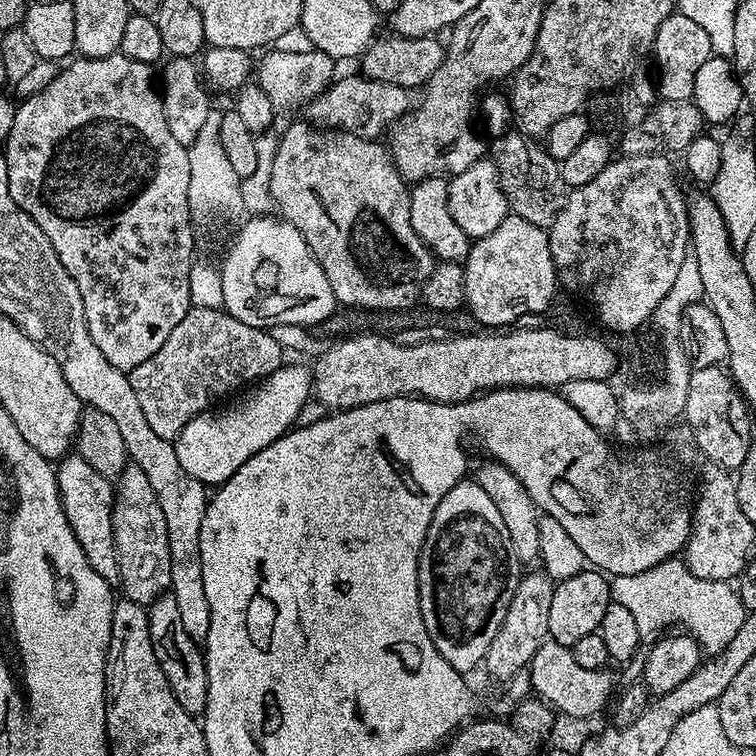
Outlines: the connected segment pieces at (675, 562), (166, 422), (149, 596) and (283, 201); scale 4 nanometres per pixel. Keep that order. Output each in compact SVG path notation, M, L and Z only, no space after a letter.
M673 558L654 566L650 570L642 570L642 574L626 574L625 576L613 576L610 580L610 596L613 601L621 603L630 610L637 623L641 637L648 638L651 632L663 633L672 630L677 624L677 629L683 630L687 635L696 639L705 653L715 654L726 650L730 646L730 638L742 630L742 622L746 615L744 603L740 600L740 593L729 581L703 580L694 574L679 559Z
M193 306L189 308L186 318L182 318L182 322L174 326L170 338L162 342L162 350L158 350L154 358L146 358L142 366L129 372L128 381L134 386L134 395L138 397L142 412L146 414L146 422L150 422L154 432L162 438L175 441L180 431L192 419L207 413L213 407L211 404L215 400L274 374L274 370L278 370L285 363L284 356L286 349L271 337L268 330L255 328L246 322L238 322L238 318L234 318L223 308Z
M129 462L114 481L112 502L114 546L120 567L119 587L124 587L123 599L142 605L154 603L171 589L170 538L166 534L166 517L158 506L158 494L150 487L142 466Z
M299 122L292 124L288 129L279 133L277 153L274 155L273 166L270 171L270 194L275 211L283 219L292 224L302 234L304 241L308 243L308 248L313 256L322 266L326 274L326 282L330 282L330 290L334 290L334 298L337 305L348 308L373 308L376 314L392 314L395 308L408 308L415 300L419 301L422 296L422 285L428 281L434 267L434 257L428 251L426 245L414 234L410 226L410 191L400 172L390 155L389 149L380 144L375 144L372 140L363 140L365 137L351 132L342 132L335 128L318 128L314 124Z

